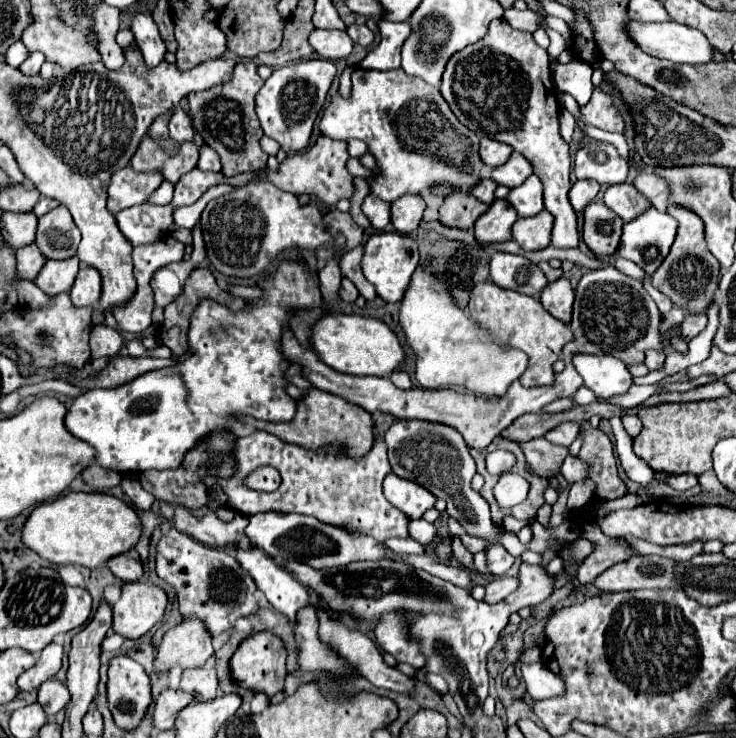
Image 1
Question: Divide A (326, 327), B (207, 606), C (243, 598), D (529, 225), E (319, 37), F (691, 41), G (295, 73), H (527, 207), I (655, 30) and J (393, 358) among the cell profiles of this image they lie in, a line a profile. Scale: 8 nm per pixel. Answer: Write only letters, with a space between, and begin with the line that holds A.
A J
B C
D
E
F I
G
H

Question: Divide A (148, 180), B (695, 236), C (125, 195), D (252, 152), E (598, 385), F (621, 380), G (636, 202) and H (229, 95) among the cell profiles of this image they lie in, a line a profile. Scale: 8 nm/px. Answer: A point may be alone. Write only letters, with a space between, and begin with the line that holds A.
A C
B
D H
E F
G

